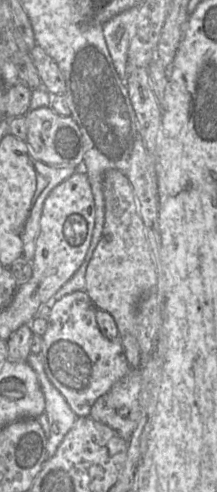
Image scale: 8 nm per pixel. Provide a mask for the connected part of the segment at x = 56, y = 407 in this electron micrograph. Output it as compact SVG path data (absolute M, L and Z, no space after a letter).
M30 353L27 363L37 375L45 398L45 411L49 423L50 436L47 438L47 458L52 457L64 436L73 426L77 416L71 410L65 398L49 381L43 366L41 355Z

